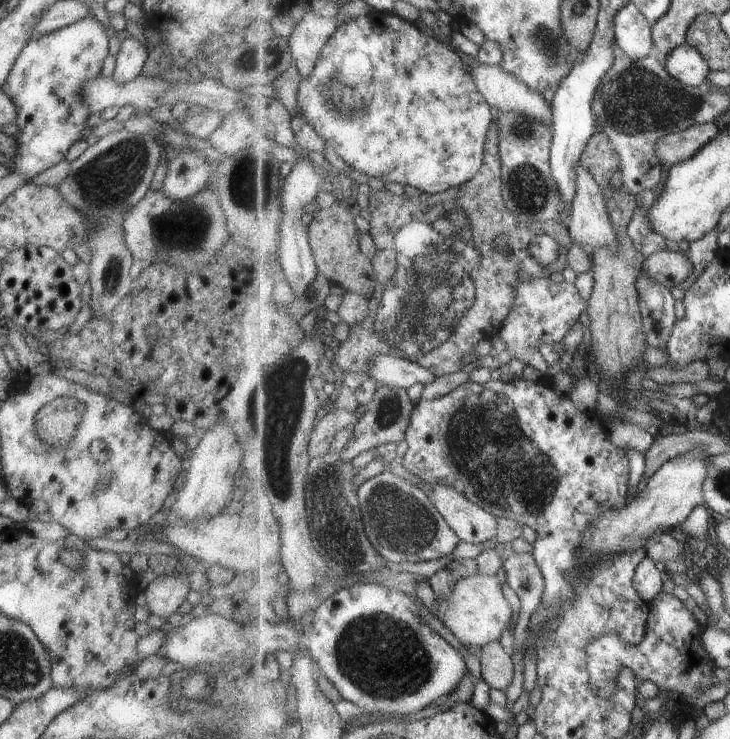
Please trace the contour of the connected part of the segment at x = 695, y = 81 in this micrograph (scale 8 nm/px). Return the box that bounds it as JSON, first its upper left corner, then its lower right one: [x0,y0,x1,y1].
[667,43,710,87]

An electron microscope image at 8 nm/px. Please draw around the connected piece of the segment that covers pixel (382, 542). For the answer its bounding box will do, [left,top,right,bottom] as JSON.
[357,470,460,562]

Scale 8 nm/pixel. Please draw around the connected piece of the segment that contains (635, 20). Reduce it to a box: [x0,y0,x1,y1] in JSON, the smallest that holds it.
[615,2,654,58]

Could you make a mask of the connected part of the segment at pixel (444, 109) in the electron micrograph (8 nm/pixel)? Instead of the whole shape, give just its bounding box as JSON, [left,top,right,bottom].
[288,11,496,193]

